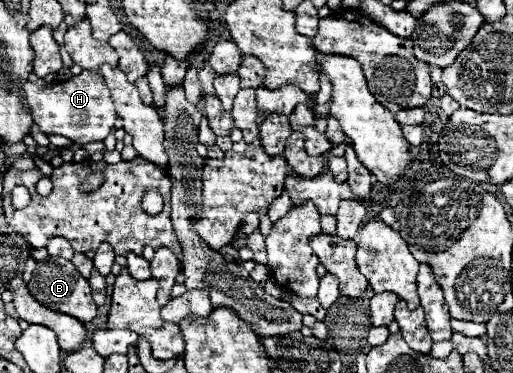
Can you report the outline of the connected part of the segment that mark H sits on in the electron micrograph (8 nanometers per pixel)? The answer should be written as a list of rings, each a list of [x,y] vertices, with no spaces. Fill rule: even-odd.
[[[84,69],[80,75],[70,77],[68,81],[38,87],[30,81],[24,83],[24,99],[30,107],[34,123],[46,133],[62,133],[76,145],[86,145],[94,141],[104,141],[108,133],[114,129],[116,121],[116,109],[110,99],[110,91],[102,79],[102,75],[96,69]]]

